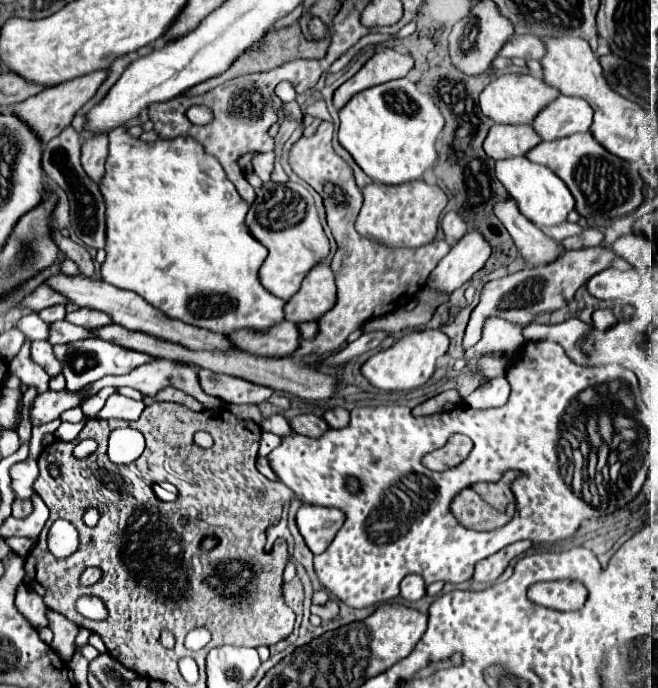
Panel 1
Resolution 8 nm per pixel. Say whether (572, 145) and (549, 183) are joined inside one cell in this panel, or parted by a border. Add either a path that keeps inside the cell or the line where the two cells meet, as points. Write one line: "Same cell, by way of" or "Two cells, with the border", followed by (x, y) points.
Two cells, with the border (526, 156), (530, 161), (548, 167), (548, 169), (551, 169), (564, 181), (570, 193), (574, 196), (575, 210)

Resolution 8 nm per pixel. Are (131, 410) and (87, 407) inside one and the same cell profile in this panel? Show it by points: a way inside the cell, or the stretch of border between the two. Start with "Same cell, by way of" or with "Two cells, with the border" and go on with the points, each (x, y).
Two cells, with the border (93, 417), (95, 414), (98, 414), (98, 411), (102, 410), (102, 407), (104, 407), (106, 401), (112, 395), (115, 395), (119, 392)

